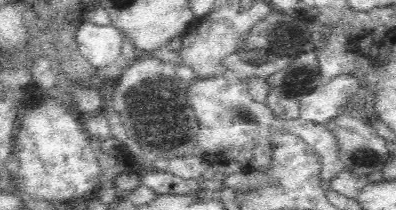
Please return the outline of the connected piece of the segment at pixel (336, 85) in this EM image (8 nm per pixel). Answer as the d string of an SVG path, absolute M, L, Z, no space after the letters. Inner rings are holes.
M342 74L332 77L326 85L321 83L312 93L299 100L300 118L326 126L328 120L341 113L341 108L347 101L362 90L360 87L366 81L358 79L362 77Z

